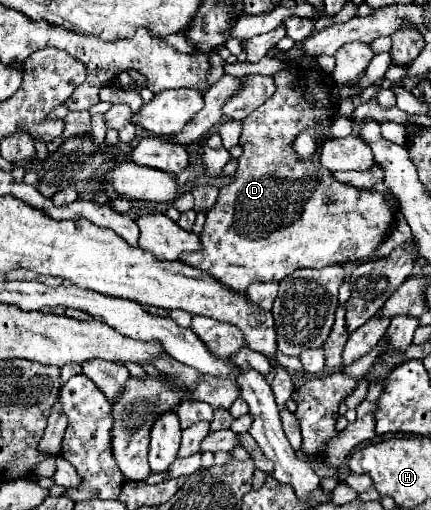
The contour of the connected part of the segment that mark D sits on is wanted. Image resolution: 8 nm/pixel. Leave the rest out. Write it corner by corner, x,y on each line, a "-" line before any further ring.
286,67
272,77
276,93
242,119
242,155
238,157
238,169
234,173
234,181
220,189
214,209
206,213
206,223
200,233
202,249
182,253
180,257
180,261
218,277
222,285
228,285
234,291
246,291
246,287
256,281
278,283
296,269
304,267
322,269
326,265
342,265
374,257
378,245
386,241
388,231
396,225
396,213
386,193
374,189
354,189
352,185
334,181
332,173
322,169
318,153
314,153
310,161
298,161
298,157
294,157
292,143
302,129
330,125
334,121
334,113
340,103
334,79
326,71
300,71
296,67

